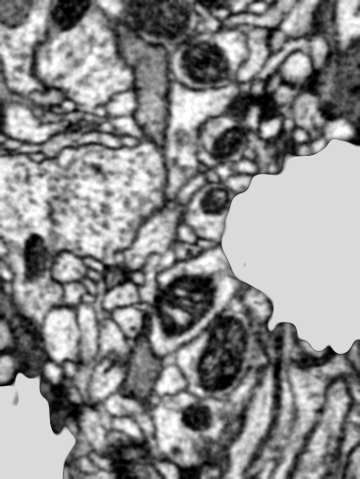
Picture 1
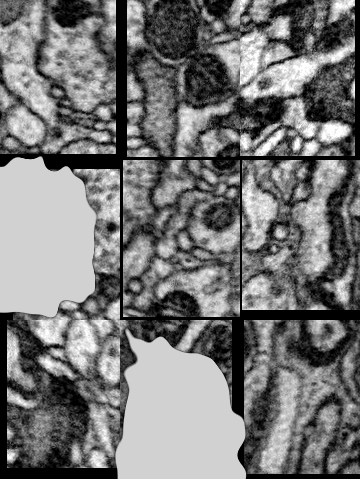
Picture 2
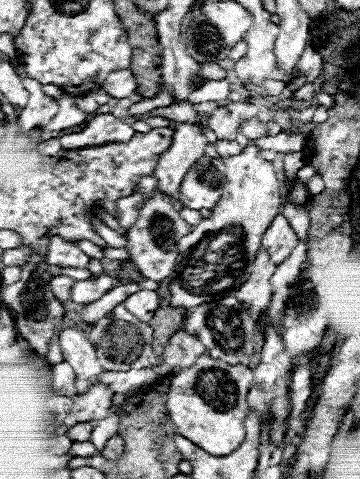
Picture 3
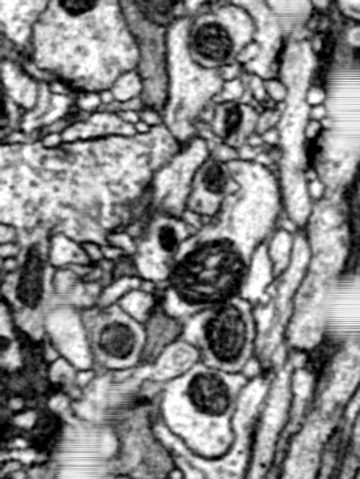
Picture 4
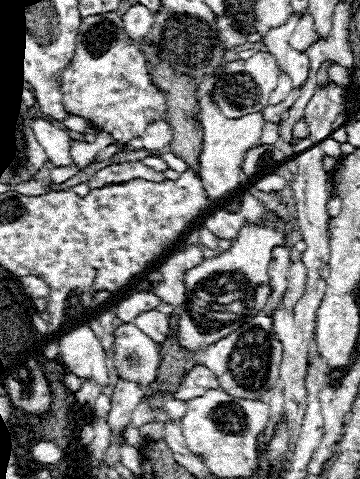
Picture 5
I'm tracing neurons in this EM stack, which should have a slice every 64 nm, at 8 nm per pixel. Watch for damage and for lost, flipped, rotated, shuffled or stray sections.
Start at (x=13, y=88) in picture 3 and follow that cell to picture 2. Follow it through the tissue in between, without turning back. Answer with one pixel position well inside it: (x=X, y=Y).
(x=21, y=123)

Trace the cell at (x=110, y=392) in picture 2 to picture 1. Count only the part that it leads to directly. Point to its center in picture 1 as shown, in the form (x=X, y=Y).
(x=118, y=405)

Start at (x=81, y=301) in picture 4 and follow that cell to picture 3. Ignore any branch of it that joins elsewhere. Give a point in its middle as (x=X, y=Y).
(x=83, y=292)

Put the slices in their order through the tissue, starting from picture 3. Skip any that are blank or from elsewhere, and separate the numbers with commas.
3, 4, 5, 1, 2

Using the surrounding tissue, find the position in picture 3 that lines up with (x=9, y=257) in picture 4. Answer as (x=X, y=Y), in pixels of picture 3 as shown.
(x=10, y=262)

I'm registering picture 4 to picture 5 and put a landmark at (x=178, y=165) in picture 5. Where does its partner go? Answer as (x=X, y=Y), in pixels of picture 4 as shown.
(x=145, y=116)

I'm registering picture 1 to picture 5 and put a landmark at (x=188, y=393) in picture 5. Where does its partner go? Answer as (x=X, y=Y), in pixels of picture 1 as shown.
(x=161, y=390)

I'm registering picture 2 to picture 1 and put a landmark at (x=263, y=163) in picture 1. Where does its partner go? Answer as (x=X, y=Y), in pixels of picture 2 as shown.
(x=264, y=165)

